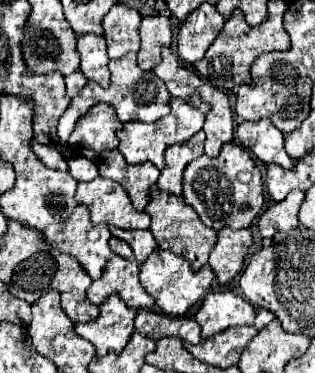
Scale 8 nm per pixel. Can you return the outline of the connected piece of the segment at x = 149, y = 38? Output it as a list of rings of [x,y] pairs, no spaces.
[[[147,16],[141,20],[141,50],[137,52],[139,66],[153,70],[161,62],[161,50],[171,46],[171,22],[165,16]]]

